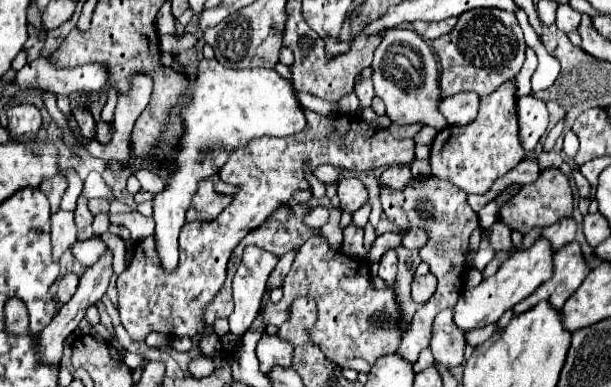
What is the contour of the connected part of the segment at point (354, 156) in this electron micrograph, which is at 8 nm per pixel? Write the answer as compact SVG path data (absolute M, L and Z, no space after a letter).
M309 109L303 111L307 125L303 131L291 137L283 139L253 139L251 147L243 147L239 151L233 151L229 155L227 165L219 173L219 177L231 185L237 185L239 191L235 193L231 205L219 213L217 219L213 221L191 221L185 223L179 235L179 265L175 267L173 273L165 273L161 267L161 259L155 251L155 237L145 237L141 243L135 245L133 249L133 259L127 267L125 273L119 275L117 279L117 291L119 291L119 315L121 323L135 341L145 341L145 337L151 331L163 333L167 337L197 337L203 333L203 307L217 295L217 291L223 287L225 281L225 271L227 271L227 261L237 247L237 243L255 227L259 227L271 213L275 213L281 205L289 205L293 199L295 191L305 191L311 189L309 181L305 179L305 169L303 165L309 163L311 171L315 171L319 165L333 165L341 173L343 171L375 171L379 167L391 167L391 165L407 165L413 161L413 139L395 139L389 135L387 129L377 127L373 123L363 121L359 115L319 115Z

